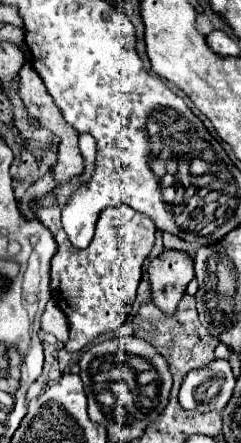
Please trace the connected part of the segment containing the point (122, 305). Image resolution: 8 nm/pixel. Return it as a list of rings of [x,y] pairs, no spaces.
[[[81,134],[79,148],[85,164],[83,174],[71,178],[67,184],[61,184],[53,190],[55,194],[53,206],[37,206],[39,198],[33,198],[29,202],[29,208],[33,210],[37,220],[43,222],[53,232],[59,246],[51,262],[51,294],[55,304],[61,308],[61,312],[67,316],[67,322],[69,322],[69,340],[65,344],[67,352],[79,352],[101,334],[117,332],[121,324],[129,318],[135,296],[137,296],[137,286],[143,274],[143,262],[151,254],[153,240],[155,240],[153,220],[135,212],[127,204],[119,204],[115,208],[107,208],[101,212],[97,220],[95,236],[89,248],[79,250],[69,244],[69,238],[65,236],[65,230],[59,222],[59,212],[69,200],[69,196],[75,192],[73,188],[83,184],[85,178],[93,176],[95,140],[89,134]]]

